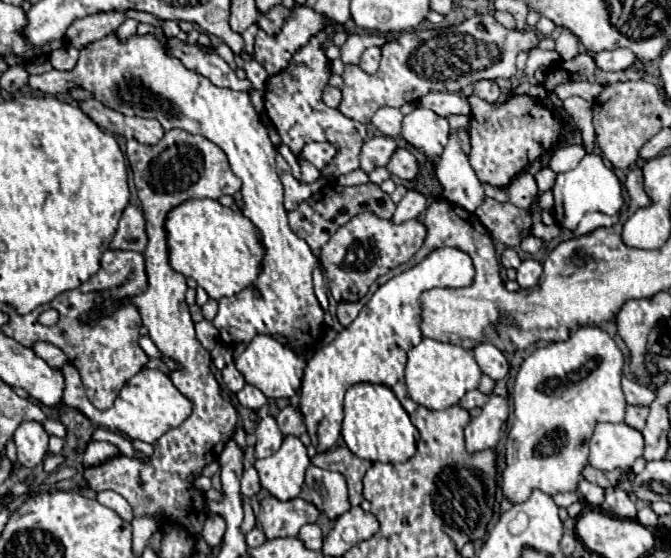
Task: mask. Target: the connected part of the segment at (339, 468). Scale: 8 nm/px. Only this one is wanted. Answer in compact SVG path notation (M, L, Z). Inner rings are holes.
M334 446L328 452L316 454L312 458L312 464L324 470L336 470L340 474L344 474L346 482L348 482L348 494L350 494L350 504L358 506L364 496L362 496L362 478L366 474L366 470L372 466L370 460L362 460L358 456L354 456L352 452L348 452L346 446Z

